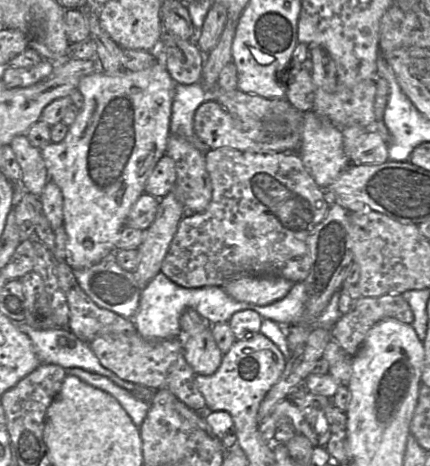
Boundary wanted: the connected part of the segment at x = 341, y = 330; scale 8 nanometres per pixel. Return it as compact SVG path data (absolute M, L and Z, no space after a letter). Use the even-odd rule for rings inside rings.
M401 294L360 297L355 306L331 328L331 338L353 357L363 345L368 331L385 318L412 324L414 316Z

